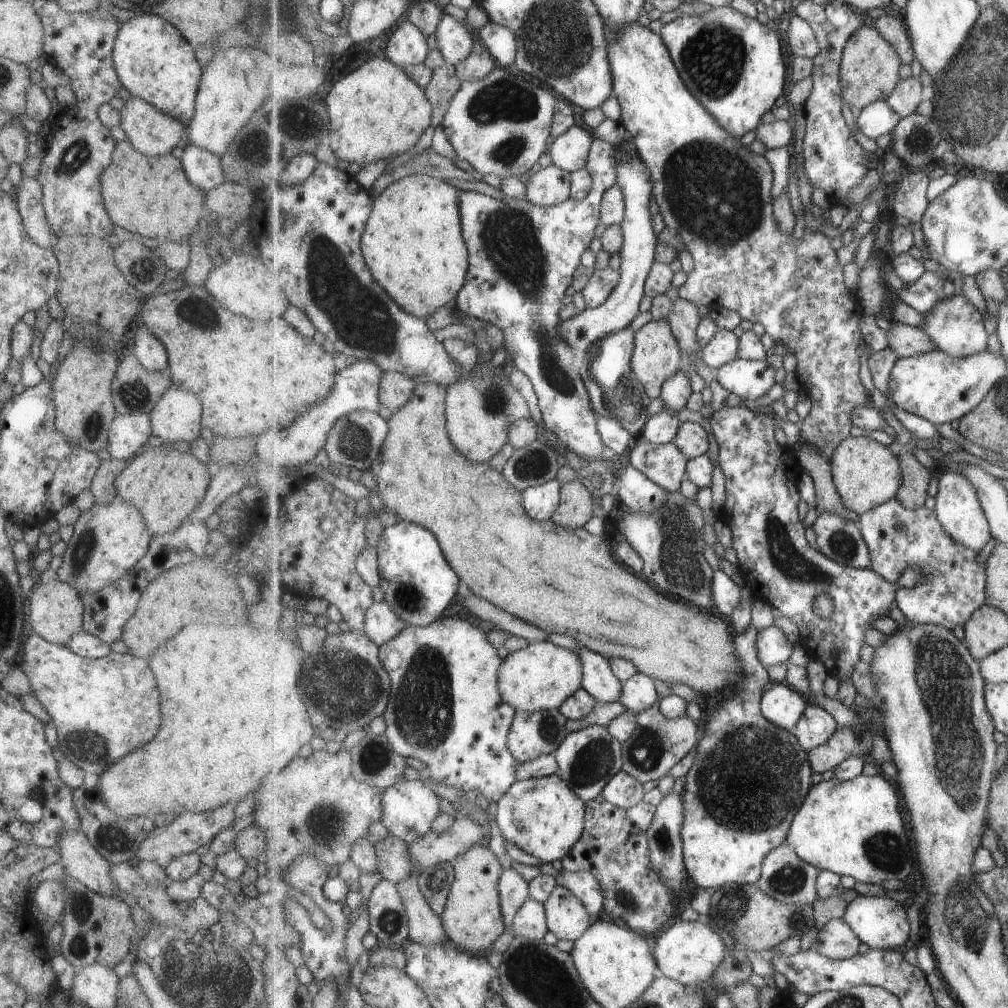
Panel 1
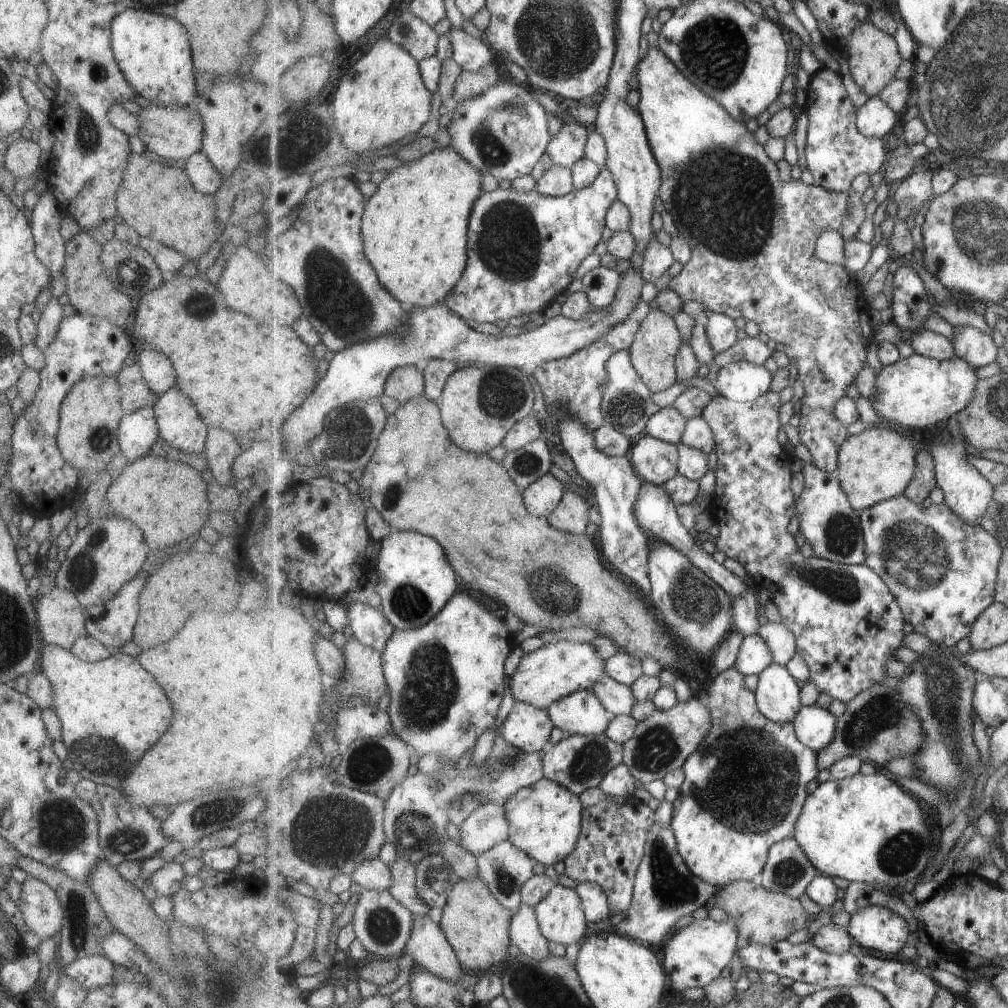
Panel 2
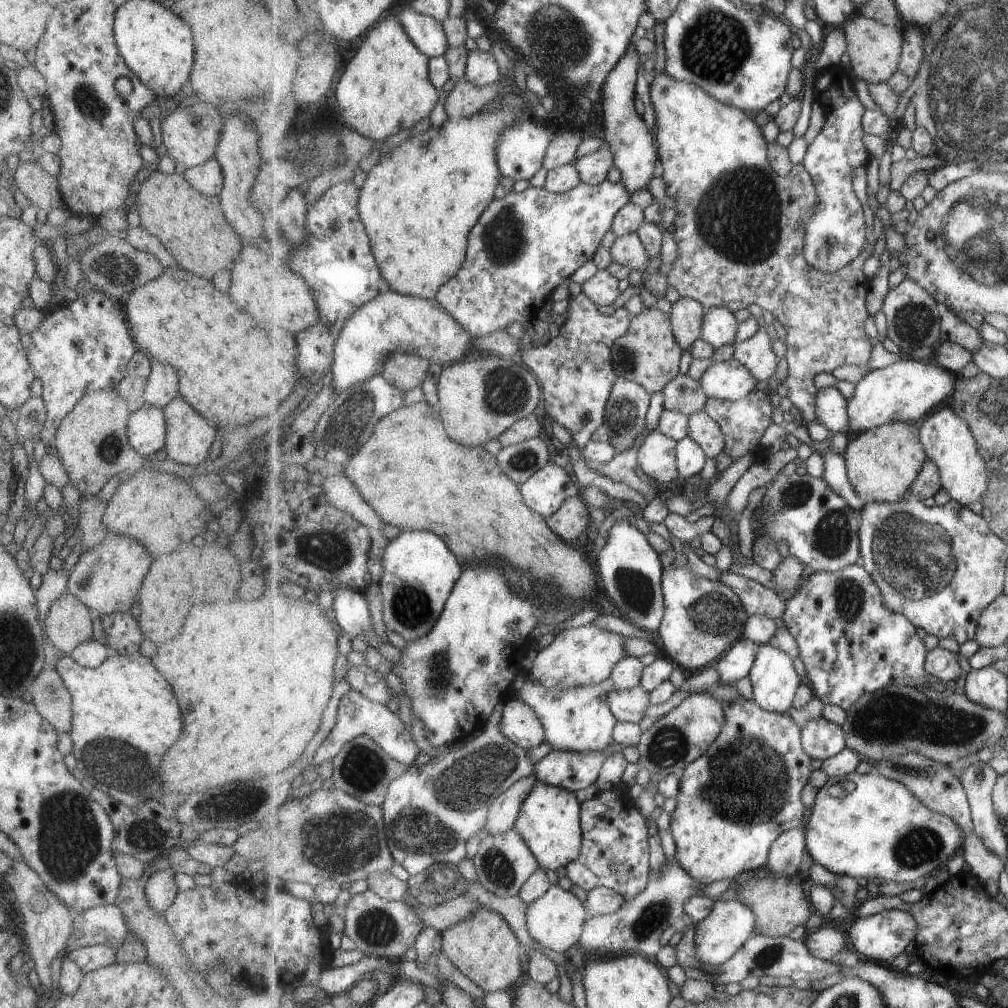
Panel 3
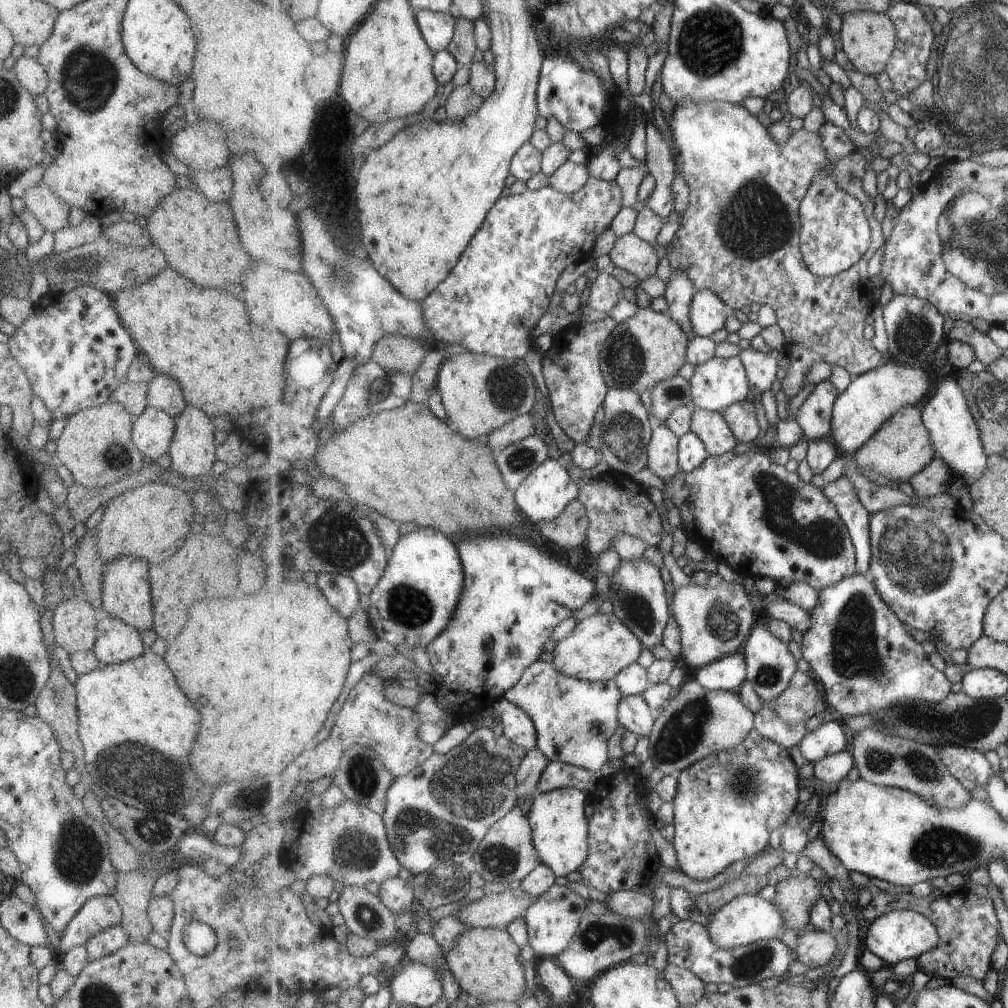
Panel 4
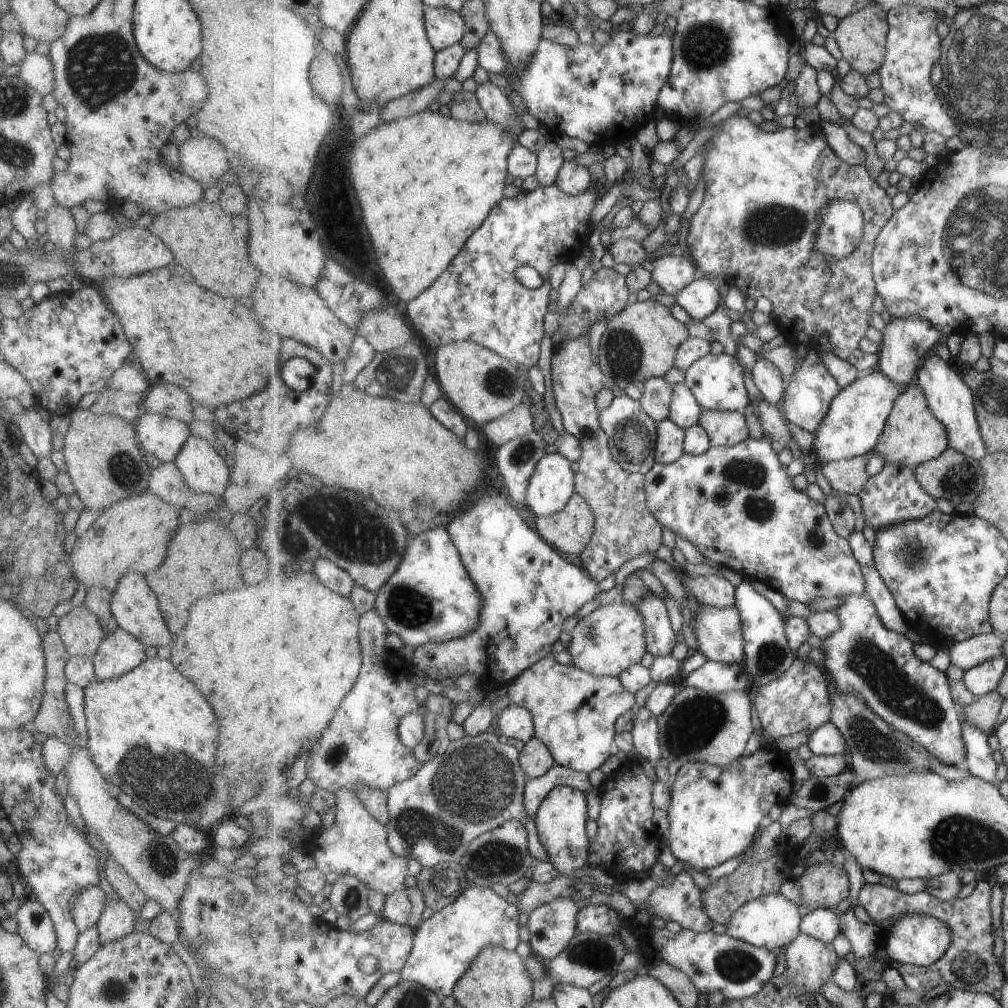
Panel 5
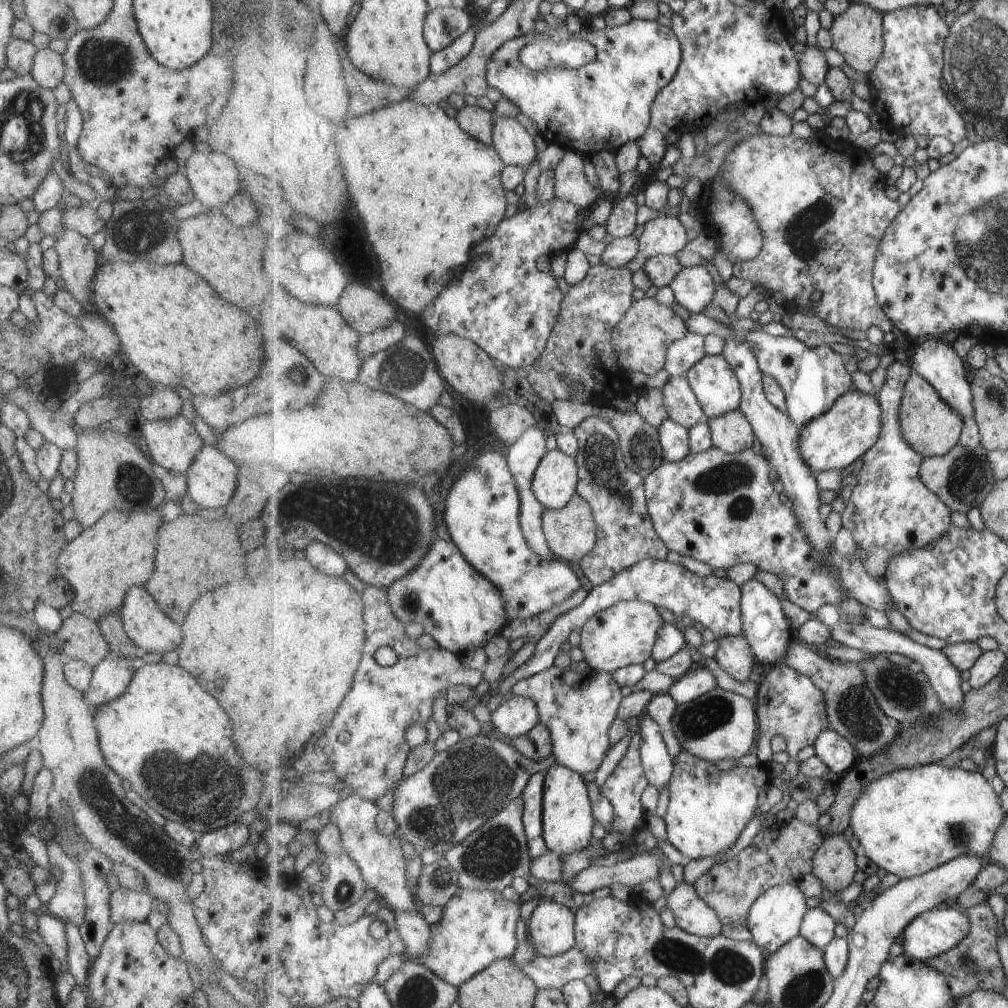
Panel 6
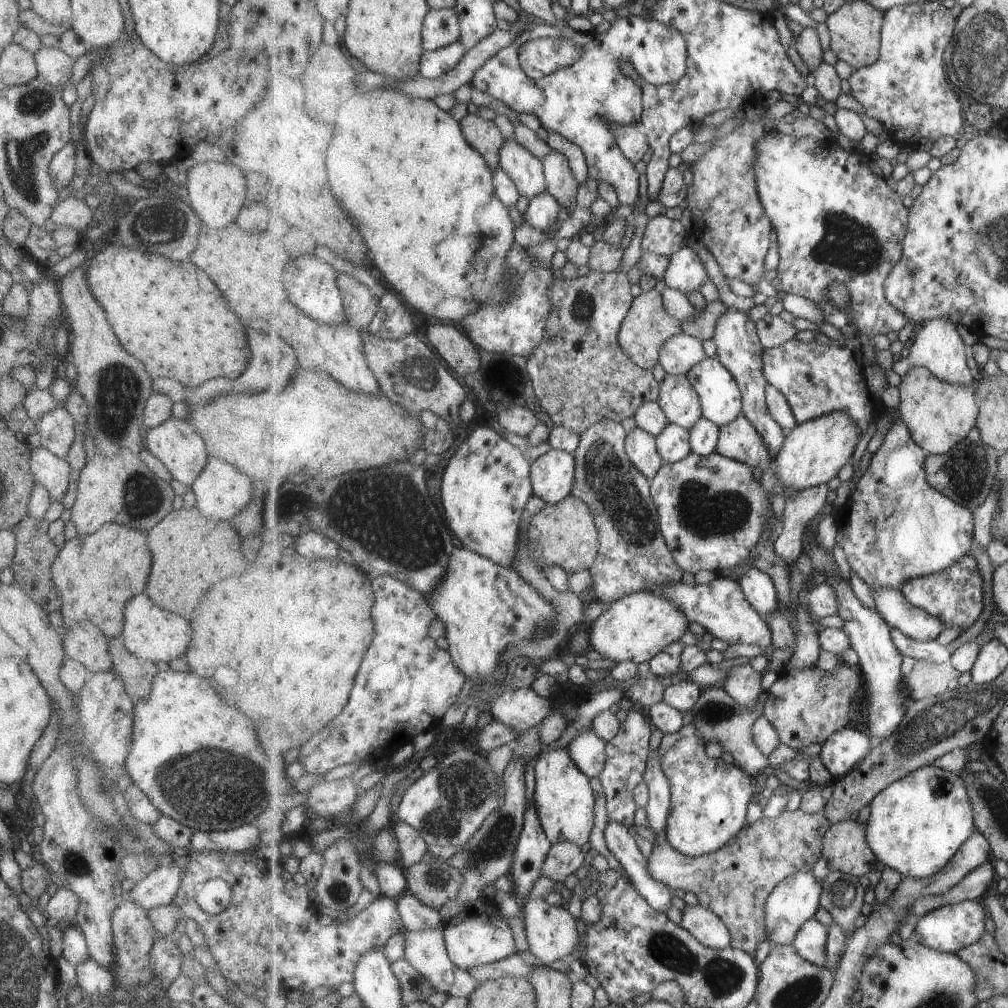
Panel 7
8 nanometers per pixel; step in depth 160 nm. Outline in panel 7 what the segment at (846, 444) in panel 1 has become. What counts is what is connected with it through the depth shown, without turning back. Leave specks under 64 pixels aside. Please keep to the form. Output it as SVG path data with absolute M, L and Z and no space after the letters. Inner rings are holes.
M913 367L904 377L899 386L901 402L898 411L908 424L913 438L931 455L947 454L952 448L968 438L969 433L976 427L980 415L980 404L976 399L975 384L952 385L936 377L927 367Z

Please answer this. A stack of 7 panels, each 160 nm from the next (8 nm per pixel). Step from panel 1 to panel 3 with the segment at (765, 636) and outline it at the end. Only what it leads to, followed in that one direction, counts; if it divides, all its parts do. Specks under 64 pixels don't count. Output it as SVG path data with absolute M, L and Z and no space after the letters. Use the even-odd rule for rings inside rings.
M744 636L715 663L720 672L720 684L734 685L737 680L749 676L756 663L760 643Z

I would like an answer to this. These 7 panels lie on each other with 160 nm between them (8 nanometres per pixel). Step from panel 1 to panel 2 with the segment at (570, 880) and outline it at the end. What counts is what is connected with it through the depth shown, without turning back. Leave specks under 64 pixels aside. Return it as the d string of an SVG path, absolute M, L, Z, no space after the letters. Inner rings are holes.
M583 881L576 886L584 902L588 922L599 922L611 918L611 905L605 889L597 882Z

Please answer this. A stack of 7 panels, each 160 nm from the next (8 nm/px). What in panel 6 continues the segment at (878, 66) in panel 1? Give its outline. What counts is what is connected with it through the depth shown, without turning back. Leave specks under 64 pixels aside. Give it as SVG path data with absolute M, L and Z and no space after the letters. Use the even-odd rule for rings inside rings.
M853 2L843 14L833 18L832 26L829 29L833 40L833 48L855 70L869 75L876 67L881 55L884 54L884 16L884 13L868 4Z

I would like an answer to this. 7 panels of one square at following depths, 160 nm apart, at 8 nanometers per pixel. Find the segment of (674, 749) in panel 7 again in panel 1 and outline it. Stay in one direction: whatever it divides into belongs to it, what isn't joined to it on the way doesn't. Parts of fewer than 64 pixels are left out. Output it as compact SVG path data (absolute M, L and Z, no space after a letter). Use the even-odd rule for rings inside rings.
M751 626L745 634L735 636L736 656L741 662L743 680L723 695L723 700L706 717L693 768L685 776L687 785L682 795L685 822L681 830L684 864L690 879L700 889L717 890L731 883L759 882L765 858L788 841L789 830L813 788L811 776L814 771L809 751L801 746L791 731L772 724L762 712L761 700L772 681L757 656L757 634L757 628Z

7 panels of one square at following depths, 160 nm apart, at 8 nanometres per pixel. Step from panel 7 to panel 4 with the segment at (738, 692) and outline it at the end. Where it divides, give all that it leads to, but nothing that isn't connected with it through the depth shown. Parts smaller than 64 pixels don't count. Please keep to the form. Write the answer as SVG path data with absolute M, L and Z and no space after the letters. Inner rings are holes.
M722 581L716 587L698 584L683 585L675 589L670 603L681 634L681 657L687 666L699 669L734 652L743 651L743 646L755 624L755 607L749 600L741 583Z

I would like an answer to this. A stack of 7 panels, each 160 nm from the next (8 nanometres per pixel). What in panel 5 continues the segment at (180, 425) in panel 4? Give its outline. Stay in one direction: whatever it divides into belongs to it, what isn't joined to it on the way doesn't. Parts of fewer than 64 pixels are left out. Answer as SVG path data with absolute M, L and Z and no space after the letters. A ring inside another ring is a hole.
M192 433L187 435L172 463L183 482L196 493L221 496L229 480L230 472L215 448Z

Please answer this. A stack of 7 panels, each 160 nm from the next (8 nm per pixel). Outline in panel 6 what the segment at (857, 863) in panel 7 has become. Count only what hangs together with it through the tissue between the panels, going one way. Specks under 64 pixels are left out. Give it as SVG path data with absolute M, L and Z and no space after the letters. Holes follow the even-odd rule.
M843 834L825 839L816 852L812 874L823 888L837 894L853 884L853 876L859 870L857 854L860 852L853 852L849 840Z

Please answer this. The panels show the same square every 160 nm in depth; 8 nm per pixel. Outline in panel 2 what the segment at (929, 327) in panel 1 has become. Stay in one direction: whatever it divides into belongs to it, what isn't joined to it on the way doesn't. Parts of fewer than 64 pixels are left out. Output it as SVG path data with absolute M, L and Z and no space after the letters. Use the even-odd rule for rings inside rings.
M974 326L958 328L952 338L958 357L968 360L974 367L987 366L997 360L997 344L989 333Z

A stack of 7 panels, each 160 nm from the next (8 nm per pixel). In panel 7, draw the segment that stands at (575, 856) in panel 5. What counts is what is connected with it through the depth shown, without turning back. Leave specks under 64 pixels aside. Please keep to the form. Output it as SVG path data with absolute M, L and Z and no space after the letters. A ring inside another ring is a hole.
M554 744L546 746L535 764L534 803L538 808L545 834L553 845L569 841L583 846L591 840L595 826L595 792L591 780L573 760L567 749L555 749Z

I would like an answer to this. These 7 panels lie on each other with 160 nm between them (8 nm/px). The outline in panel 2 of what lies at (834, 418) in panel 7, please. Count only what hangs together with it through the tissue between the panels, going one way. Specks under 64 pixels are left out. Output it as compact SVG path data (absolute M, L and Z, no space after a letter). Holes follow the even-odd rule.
M913 352L910 357L900 357L892 365L884 367L876 378L878 386L873 406L878 414L889 424L899 425L904 430L927 430L943 420L953 418L957 412L961 412L975 398L977 386L977 374L975 367L964 358L954 357L940 361L931 357Z

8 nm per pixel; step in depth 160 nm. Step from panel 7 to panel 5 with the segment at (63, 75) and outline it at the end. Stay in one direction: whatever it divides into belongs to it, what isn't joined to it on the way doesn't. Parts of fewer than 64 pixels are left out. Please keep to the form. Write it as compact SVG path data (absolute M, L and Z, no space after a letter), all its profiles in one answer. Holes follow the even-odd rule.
M36 52L27 53L18 64L21 80L40 95L53 90L53 69L49 57Z

